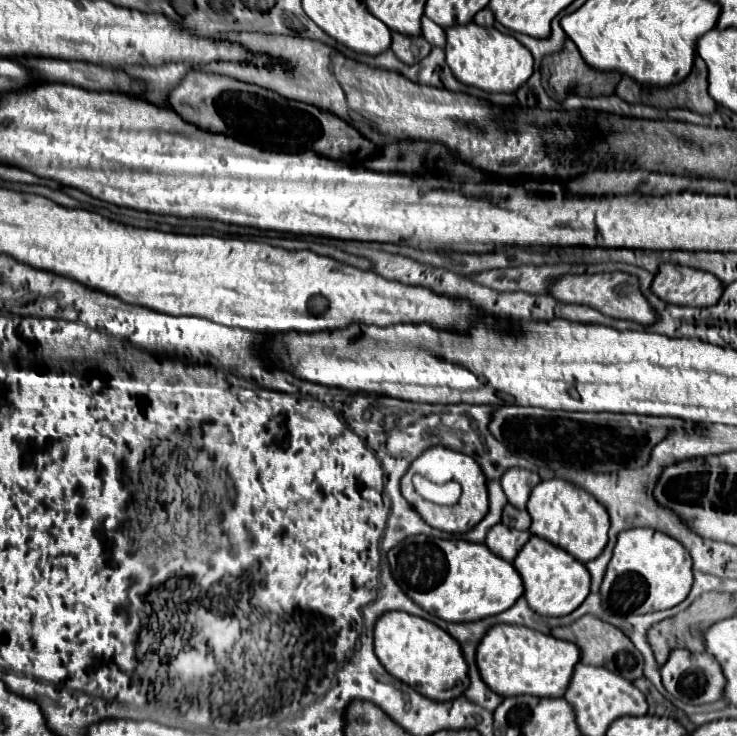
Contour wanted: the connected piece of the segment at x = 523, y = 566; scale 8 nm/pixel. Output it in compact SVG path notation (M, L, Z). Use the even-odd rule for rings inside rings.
M531 534L529 542L521 548L517 558L513 560L513 566L523 578L525 598L529 606L541 616L567 616L577 610L589 596L591 574L585 564L535 534Z

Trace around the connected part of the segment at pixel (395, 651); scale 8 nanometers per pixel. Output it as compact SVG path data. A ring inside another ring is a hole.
M387 612L375 624L375 654L389 674L415 688L429 700L455 700L467 686L467 662L459 642L437 624L407 612Z

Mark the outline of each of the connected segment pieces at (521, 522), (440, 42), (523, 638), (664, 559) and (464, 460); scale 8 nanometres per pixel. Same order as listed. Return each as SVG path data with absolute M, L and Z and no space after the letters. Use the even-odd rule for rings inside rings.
M507 504L505 510L503 510L503 520L501 522L509 528L515 528L515 530L529 530L531 516L529 516L527 510L519 510L519 508Z
M423 16L423 34L431 46L439 46L439 48L445 46L445 30L427 16Z
M497 624L493 626L481 640L477 648L477 666L483 682L497 692L499 696L541 696L541 698L557 698L563 696L573 668L581 658L581 650L577 644L553 638L549 634L531 630L519 624Z
M631 528L617 536L613 558L601 584L601 596L603 606L613 614L647 614L677 606L685 600L691 586L691 558L681 542L653 528Z
M435 446L435 448L429 448L425 450L413 464L411 468L407 470L407 474L403 476L401 480L401 492L405 496L405 500L409 500L411 506L415 506L415 510L421 514L421 518L433 526L433 528L439 528L443 532L451 532L451 534L465 534L469 532L473 526L477 526L477 522L481 522L481 518L485 518L487 510L489 510L489 498L487 498L487 478L481 470L481 466L475 462L475 458L467 456L467 454L461 454L461 452L455 452L455 450L449 450L445 446ZM415 474L421 474L425 476L427 480L455 480L463 486L463 492L461 492L461 498L455 506L437 506L437 504L431 504L431 502L425 502L413 488L413 482L411 478Z

